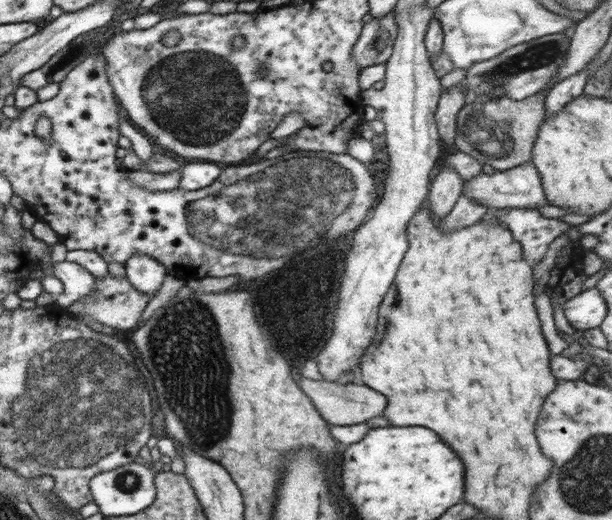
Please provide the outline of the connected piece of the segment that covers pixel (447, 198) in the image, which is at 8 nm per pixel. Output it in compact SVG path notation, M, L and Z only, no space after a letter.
M439 162L440 171L429 187L426 206L430 212L442 217L452 211L457 199L463 194L465 181L448 166Z

